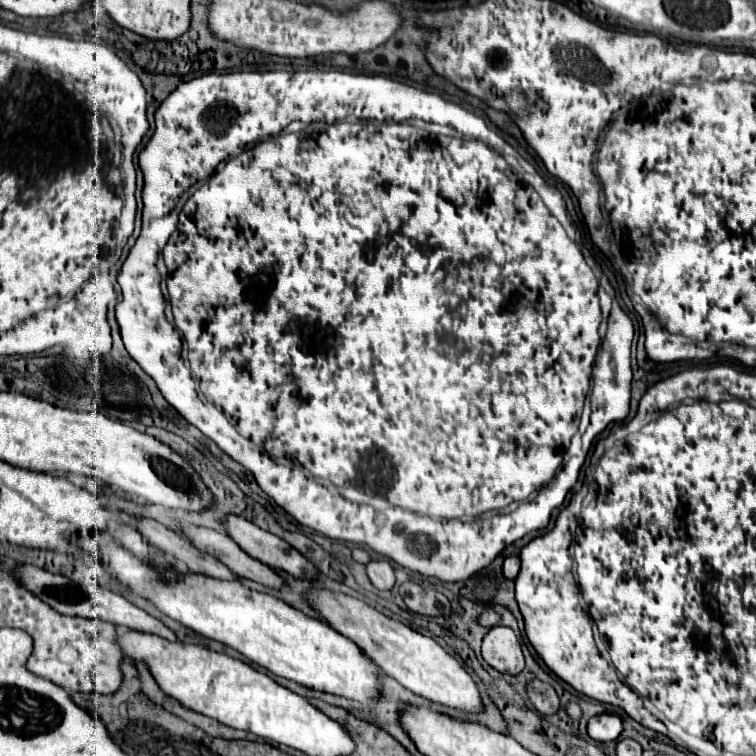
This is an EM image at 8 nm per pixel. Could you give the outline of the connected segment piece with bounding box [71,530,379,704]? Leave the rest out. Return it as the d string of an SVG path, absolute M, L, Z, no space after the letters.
M93 530L89 536L73 536L71 540L91 564L101 564L121 584L129 586L141 598L153 602L165 616L181 622L205 638L217 640L241 652L245 658L267 668L275 676L289 678L313 690L339 694L361 704L371 702L379 694L377 666L351 640L337 634L325 622L291 608L283 600L249 590L237 580L219 580L193 572L185 572L181 582L165 586L165 582L157 582L157 570L153 570L149 562L141 562L141 558L123 550L113 536L101 530Z

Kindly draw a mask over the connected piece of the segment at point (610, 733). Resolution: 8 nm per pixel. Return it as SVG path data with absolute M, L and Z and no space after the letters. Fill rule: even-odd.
M599 714L599 716L593 716L589 722L587 722L587 732L593 740L599 740L599 742L611 742L611 740L617 740L619 734L621 734L623 726L621 726L621 718L615 716L615 714Z

